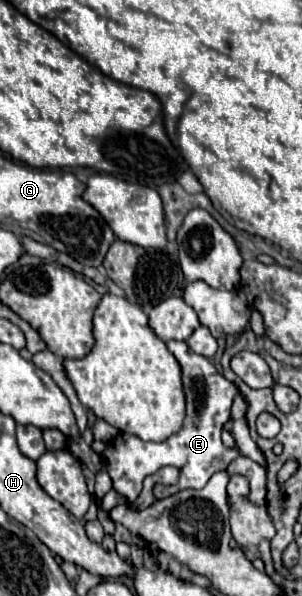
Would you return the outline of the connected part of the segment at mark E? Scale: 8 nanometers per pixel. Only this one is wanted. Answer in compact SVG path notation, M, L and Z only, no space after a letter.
M169 340L167 348L181 364L183 372L183 390L187 396L187 416L185 426L181 432L173 434L165 442L143 442L137 436L131 434L117 434L103 454L105 468L113 480L113 488L127 498L127 502L133 502L143 488L143 478L157 472L163 466L177 466L181 470L181 478L175 486L157 486L155 496L157 498L169 498L177 494L179 490L187 488L203 488L207 480L229 466L231 460L239 456L237 450L229 450L221 442L221 430L225 422L231 420L231 406L237 396L237 386L229 382L223 374L217 374L217 368L201 354L195 354L187 342Z

